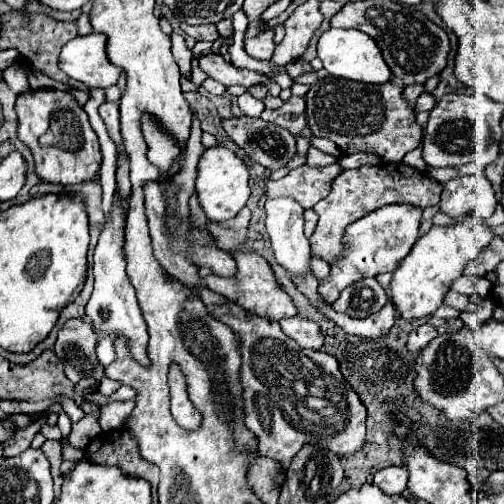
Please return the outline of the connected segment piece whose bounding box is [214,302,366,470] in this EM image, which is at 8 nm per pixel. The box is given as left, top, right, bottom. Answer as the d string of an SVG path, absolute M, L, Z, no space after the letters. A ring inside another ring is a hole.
M234 302L228 306L216 306L214 318L228 324L242 340L242 384L244 384L244 410L246 410L246 426L258 436L258 452L260 456L270 456L284 464L284 470L290 466L294 454L306 444L322 444L334 446L338 456L348 456L362 448L366 436L366 408L362 406L358 394L352 386L342 378L338 360L322 350L304 350L284 332L280 332L278 322L268 324L262 318L244 318L244 310Z

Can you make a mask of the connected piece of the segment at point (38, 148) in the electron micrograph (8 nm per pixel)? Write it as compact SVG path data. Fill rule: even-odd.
M30 90L16 100L18 138L30 148L36 164L36 174L42 182L80 184L98 178L102 152L98 136L84 112L70 92L60 90Z

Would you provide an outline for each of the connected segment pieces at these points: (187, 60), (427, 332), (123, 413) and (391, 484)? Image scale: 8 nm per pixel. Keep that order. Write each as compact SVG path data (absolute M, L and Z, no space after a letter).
M172 34L172 56L180 68L180 76L190 80L190 70L192 70L192 52L186 48L184 38L180 34Z
M426 322L426 324L422 324L422 326L418 326L416 330L410 332L410 336L408 336L408 350L410 350L410 352L420 352L420 350L422 350L424 346L428 346L436 336L438 336L436 328Z
M134 400L126 402L108 402L101 407L100 426L103 432L120 430L124 418L130 416L130 410L134 410Z
M390 466L390 468L382 468L380 472L374 474L374 484L380 486L380 490L384 494L402 494L402 490L406 488L406 482L408 482L406 468Z

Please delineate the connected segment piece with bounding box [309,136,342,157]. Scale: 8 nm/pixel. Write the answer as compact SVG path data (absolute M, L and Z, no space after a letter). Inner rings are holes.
M310 136L309 139L311 146L318 148L325 153L328 153L335 157L340 157L342 155L341 150L337 148L336 144L326 138L317 138L314 136Z

